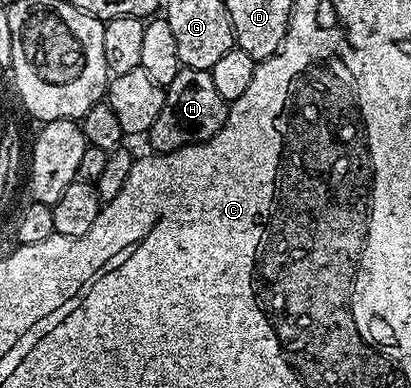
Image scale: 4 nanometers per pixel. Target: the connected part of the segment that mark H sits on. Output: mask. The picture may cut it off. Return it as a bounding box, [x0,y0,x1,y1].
[146,66,230,152]

